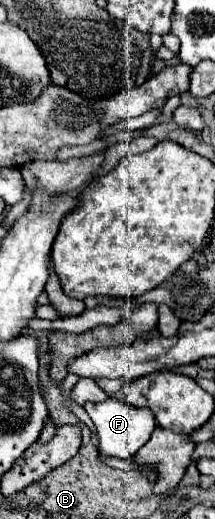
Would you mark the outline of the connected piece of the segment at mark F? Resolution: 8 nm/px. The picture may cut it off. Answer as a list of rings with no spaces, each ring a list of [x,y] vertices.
[[[109,397],[103,403],[85,403],[85,411],[95,423],[99,437],[99,451],[103,455],[113,455],[119,459],[129,459],[131,455],[135,455],[151,439],[151,433],[157,427],[155,417],[153,413],[149,413],[149,409],[135,409],[133,405],[119,401],[115,397]]]

